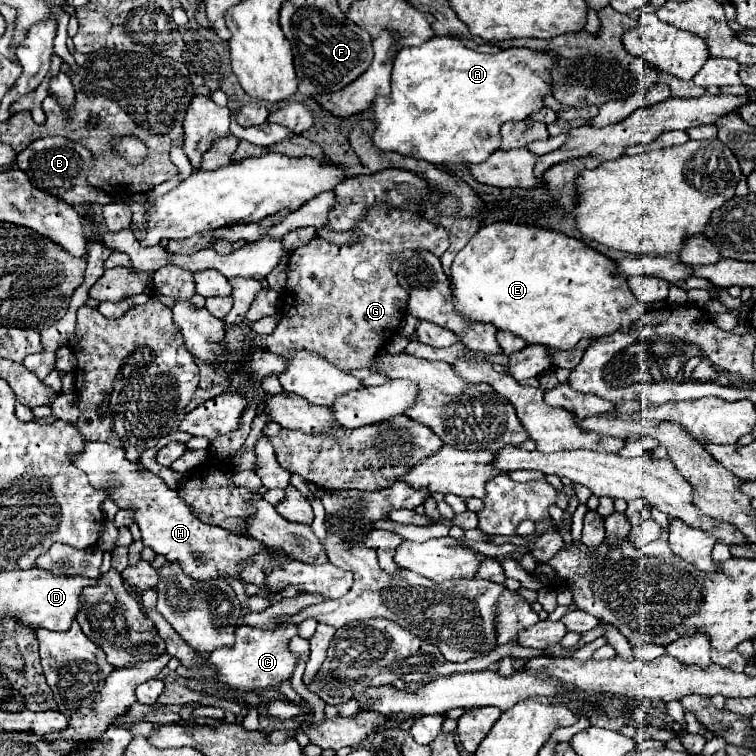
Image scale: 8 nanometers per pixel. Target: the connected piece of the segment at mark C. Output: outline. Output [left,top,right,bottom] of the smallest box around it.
[199,626,297,692]

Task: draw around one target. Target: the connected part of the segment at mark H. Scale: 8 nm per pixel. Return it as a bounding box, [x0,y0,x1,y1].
[75,442,263,580]

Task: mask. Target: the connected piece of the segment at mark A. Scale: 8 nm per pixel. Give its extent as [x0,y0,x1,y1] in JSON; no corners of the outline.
[371,36,551,166]

